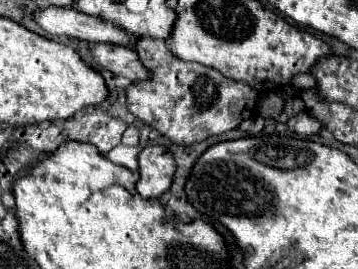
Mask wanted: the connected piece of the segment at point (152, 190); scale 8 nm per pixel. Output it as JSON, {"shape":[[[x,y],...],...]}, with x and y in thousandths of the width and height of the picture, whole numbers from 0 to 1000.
{"shape":[[[405,543],[388,572],[388,669],[383,714],[422,743],[444,736],[472,706],[472,677],[483,669],[483,580],[455,543]]]}

